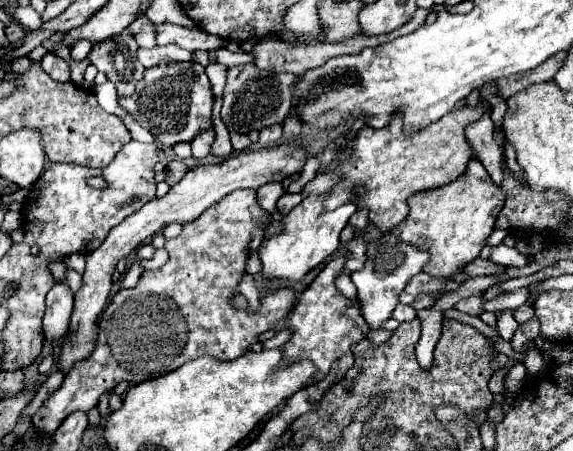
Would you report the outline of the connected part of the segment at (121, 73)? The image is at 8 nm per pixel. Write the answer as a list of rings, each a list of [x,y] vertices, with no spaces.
[[[124,31],[116,41],[94,45],[88,53],[90,63],[104,71],[108,81],[116,85],[118,97],[130,97],[136,91],[138,81],[144,77],[144,67],[136,61],[136,49],[138,43]]]

